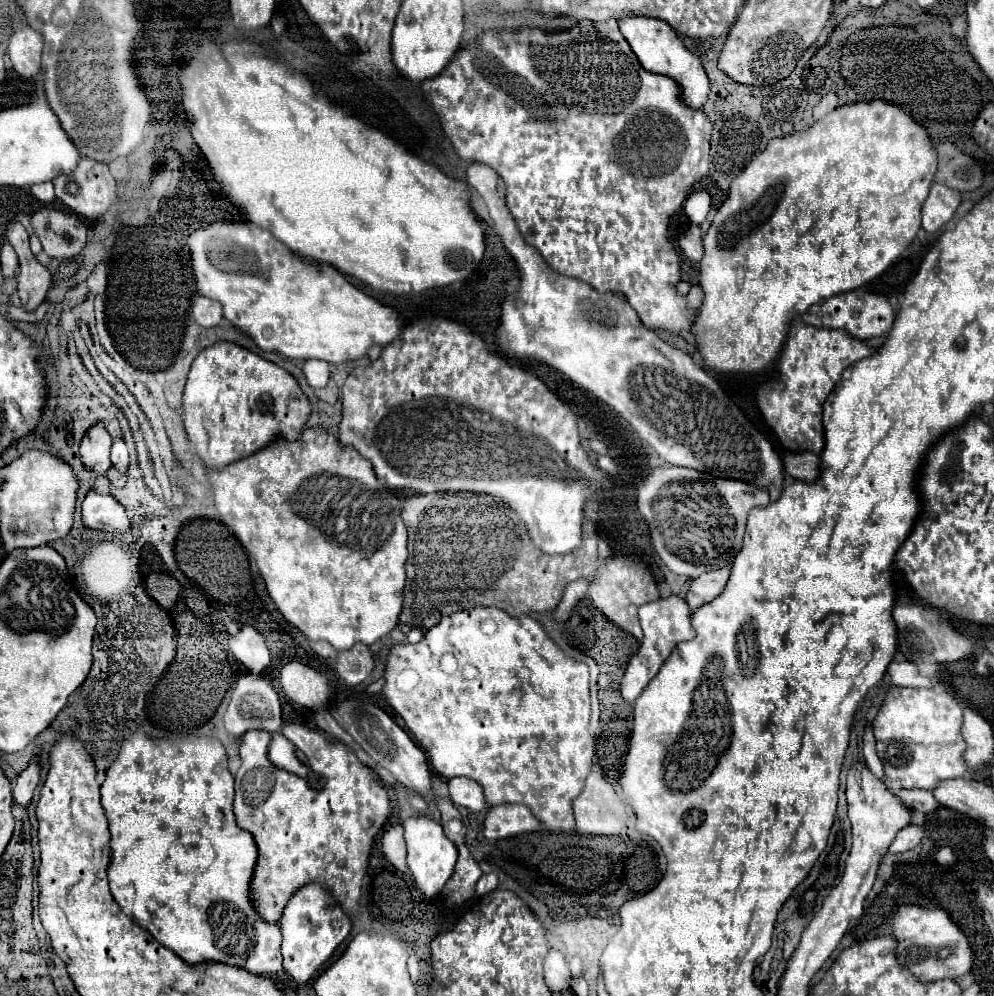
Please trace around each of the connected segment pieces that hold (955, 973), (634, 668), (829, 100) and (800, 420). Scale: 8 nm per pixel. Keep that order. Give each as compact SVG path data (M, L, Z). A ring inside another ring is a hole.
M939 905L931 908L901 906L893 918L893 934L899 940L899 964L909 968L919 980L959 978L967 974L973 964L973 950L969 946L967 936Z
M679 596L659 598L655 602L647 602L639 608L639 622L641 622L641 628L643 628L645 636L643 636L643 642L641 642L639 650L629 660L629 664L625 668L625 674L623 674L623 680L621 680L621 696L631 706L635 704L635 700L643 692L643 688L651 682L651 678L655 678L661 664L669 658L671 650L683 640L693 640L695 630L691 626L689 616L691 616L691 610L685 604L685 600L679 598Z
M827 94L827 96L823 96L821 102L815 106L813 116L815 116L815 120L819 120L819 118L823 118L825 114L829 114L829 112L835 110L835 108L837 108L837 96L835 96L835 94Z
M801 320L791 322L787 342L783 344L775 363L780 380L765 378L757 389L760 412L785 450L815 454L823 452L825 434L821 418L825 398L831 394L847 366L873 354L875 348L871 348L867 342L855 340L841 330L821 330L807 326Z

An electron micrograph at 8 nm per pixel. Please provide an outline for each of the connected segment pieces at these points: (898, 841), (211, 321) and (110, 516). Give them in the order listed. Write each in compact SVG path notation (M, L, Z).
M907 826L907 828L903 828L899 834L897 834L897 838L895 838L895 842L891 844L891 848L887 848L887 854L899 854L899 852L907 852L907 850L913 850L919 842L921 842L921 838L923 838L923 830L919 828L919 826Z
M205 296L193 298L193 306L191 306L189 312L191 312L193 320L203 328L213 328L223 320L221 304L217 304L211 298L205 298Z
M91 490L83 502L83 522L103 532L125 532L131 526L125 508L113 496L103 496L95 490Z

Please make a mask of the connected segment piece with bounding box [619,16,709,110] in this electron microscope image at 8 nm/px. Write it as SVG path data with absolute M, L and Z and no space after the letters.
M629 16L619 20L619 28L621 34L625 36L625 40L629 42L631 50L635 52L635 56L639 58L641 66L653 74L661 74L661 76L669 76L677 82L679 92L681 92L681 100L695 110L701 110L707 96L709 96L709 80L707 74L701 66L701 60L691 54L685 44L679 40L679 36L675 34L675 30L665 24L663 20L657 18L645 18L645 16Z

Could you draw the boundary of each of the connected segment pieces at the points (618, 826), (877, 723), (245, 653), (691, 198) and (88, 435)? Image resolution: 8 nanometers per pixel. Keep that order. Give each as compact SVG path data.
M587 780L583 792L573 800L573 812L577 820L577 830L581 834L601 834L601 836L621 836L627 828L631 816L635 820L635 814L623 800L619 800L615 786L609 784L611 780Z
M895 688L873 720L877 738L877 756L883 762L885 776L899 780L903 788L933 790L937 782L969 774L963 758L967 744L961 736L963 710L949 694L937 694L929 688Z
M245 626L245 630L237 634L237 638L235 636L231 638L231 648L233 648L233 656L251 672L261 672L271 662L271 654L263 636L251 626Z
M705 190L689 194L687 200L685 200L685 214L695 224L703 224L705 222L707 214L709 214L709 208L711 208L711 198L709 198L709 194Z
M101 422L93 424L85 432L79 450L81 450L81 460L89 470L93 470L97 474L107 474L109 472L109 468L111 468L111 460L109 460L111 436L103 428Z

